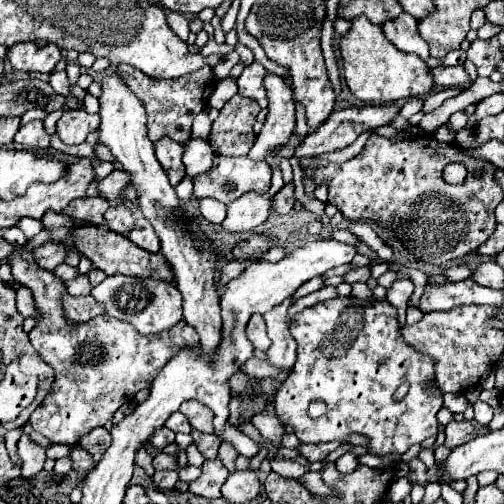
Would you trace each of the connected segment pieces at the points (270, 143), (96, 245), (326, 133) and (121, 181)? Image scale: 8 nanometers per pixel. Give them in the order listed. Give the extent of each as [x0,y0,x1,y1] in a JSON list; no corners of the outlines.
[[248,71,296,161],[72,225,174,281],[294,105,400,161],[100,169,130,205]]

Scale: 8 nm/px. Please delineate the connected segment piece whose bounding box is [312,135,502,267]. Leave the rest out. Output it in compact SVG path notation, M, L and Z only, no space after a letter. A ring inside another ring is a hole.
M370 135L360 155L356 155L352 161L346 161L342 165L328 163L326 167L318 167L312 179L316 185L320 185L322 181L330 183L328 203L336 205L344 217L348 217L350 221L378 219L386 227L392 225L402 245L410 249L416 259L434 267L460 259L488 241L488 237L496 229L496 217L494 217L496 195L502 197L502 189L494 181L494 165L490 161L468 157L462 151L458 151L454 143L440 143L434 137L408 139L400 143L380 135ZM452 161L464 163L468 169L468 177L460 185L448 185L442 179L442 169ZM476 169L482 169L482 173L476 175Z

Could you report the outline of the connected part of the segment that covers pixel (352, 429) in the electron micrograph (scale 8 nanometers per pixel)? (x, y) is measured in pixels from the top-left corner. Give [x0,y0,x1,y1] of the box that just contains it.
[276,297,442,455]

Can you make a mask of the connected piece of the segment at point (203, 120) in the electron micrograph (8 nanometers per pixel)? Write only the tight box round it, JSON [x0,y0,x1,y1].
[190,111,210,139]

